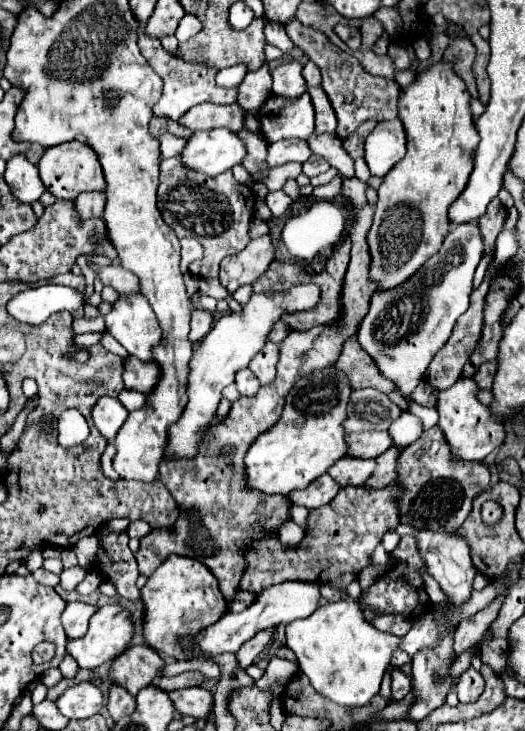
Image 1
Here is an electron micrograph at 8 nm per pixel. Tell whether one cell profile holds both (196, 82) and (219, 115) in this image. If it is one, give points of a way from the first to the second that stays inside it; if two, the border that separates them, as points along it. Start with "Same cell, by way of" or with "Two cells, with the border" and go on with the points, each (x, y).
Two cells, with the border (180, 121), (182, 116), (185, 116), (186, 112), (190, 111), (190, 108), (198, 104), (230, 105), (237, 103)

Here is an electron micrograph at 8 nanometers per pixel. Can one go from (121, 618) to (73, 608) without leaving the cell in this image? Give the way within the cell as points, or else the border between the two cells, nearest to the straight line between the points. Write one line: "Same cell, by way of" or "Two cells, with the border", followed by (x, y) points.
Two cells, with the border (69, 640), (77, 640), (78, 638), (83, 638), (87, 634), (90, 620), (92, 619), (92, 616), (96, 615), (96, 612), (98, 612), (99, 609)

